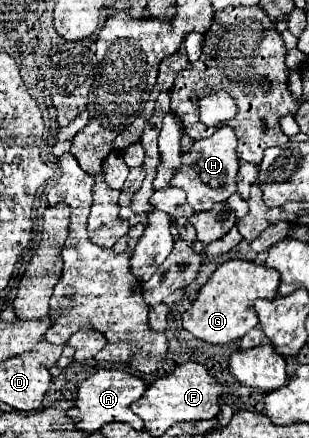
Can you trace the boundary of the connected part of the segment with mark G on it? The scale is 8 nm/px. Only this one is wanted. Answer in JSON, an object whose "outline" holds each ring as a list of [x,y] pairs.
{"outline":[[[230,259],[222,263],[212,273],[212,277],[202,285],[188,311],[182,313],[182,325],[194,337],[206,343],[214,345],[232,343],[258,325],[258,315],[254,313],[254,301],[274,299],[278,295],[278,285],[280,285],[280,273],[276,269],[268,269],[264,265],[256,265],[242,259]]]}

